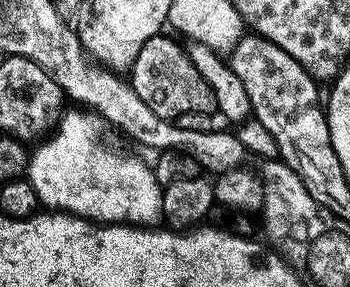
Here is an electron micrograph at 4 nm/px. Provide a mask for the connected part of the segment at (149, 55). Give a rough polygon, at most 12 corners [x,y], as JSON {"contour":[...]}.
{"contour":[[164,32],[142,44],[134,92],[159,118],[213,113],[210,84]]}

